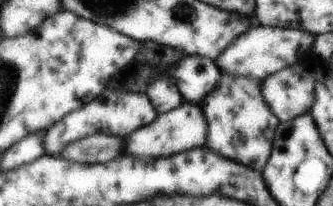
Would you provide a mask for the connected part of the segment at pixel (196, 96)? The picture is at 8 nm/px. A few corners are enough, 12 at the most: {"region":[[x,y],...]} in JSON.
{"region":[[187,55],[167,71],[185,101],[218,86],[209,58]]}

